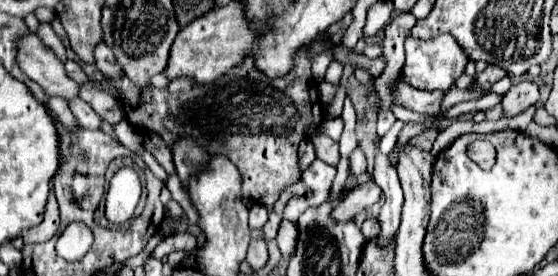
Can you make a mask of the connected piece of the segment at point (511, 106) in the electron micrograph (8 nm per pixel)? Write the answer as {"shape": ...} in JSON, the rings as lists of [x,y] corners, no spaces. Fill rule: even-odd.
{"shape":[[[522,80],[518,84],[514,84],[508,94],[502,100],[504,106],[504,114],[506,116],[514,116],[520,114],[522,110],[526,110],[528,106],[536,104],[540,98],[540,86],[534,84],[532,80]]]}

